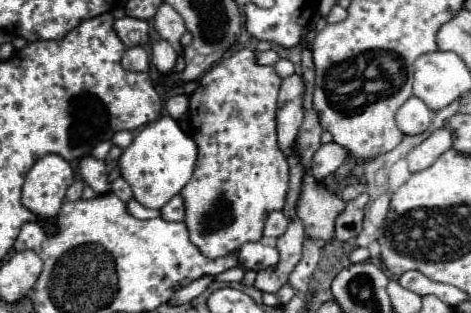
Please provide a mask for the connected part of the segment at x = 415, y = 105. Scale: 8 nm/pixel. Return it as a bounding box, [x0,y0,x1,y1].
[397,98,433,136]

